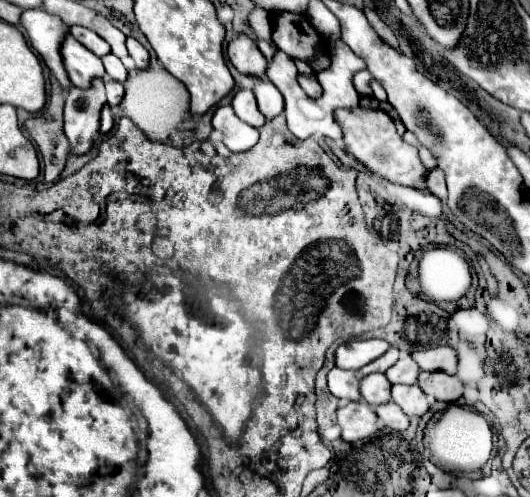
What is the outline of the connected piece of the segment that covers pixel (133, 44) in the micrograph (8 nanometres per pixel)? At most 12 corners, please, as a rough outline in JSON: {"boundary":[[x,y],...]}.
{"boundary":[[134,37],[126,39],[138,69],[148,67],[148,51]]}

